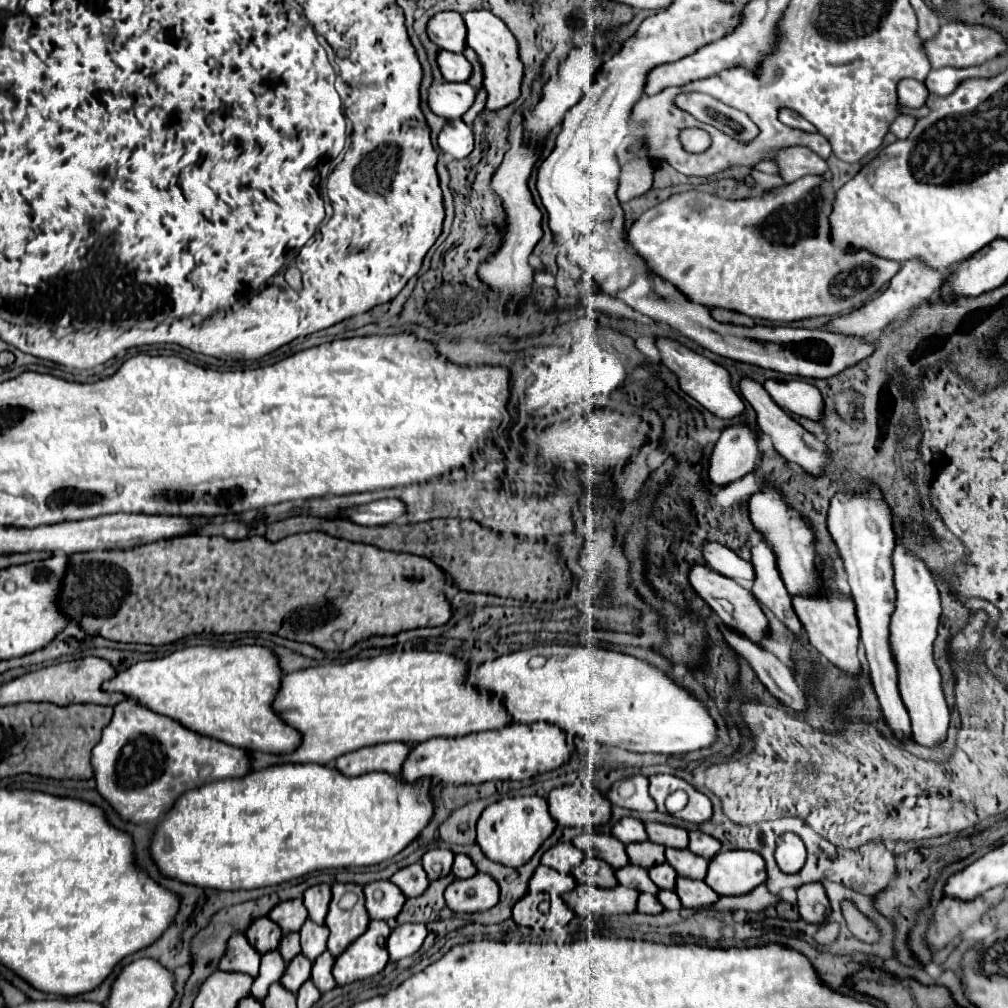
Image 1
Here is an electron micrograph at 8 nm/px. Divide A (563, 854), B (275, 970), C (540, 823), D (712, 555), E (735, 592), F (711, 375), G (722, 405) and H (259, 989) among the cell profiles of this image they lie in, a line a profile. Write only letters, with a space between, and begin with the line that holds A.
A
B H
C
D
E
F G

